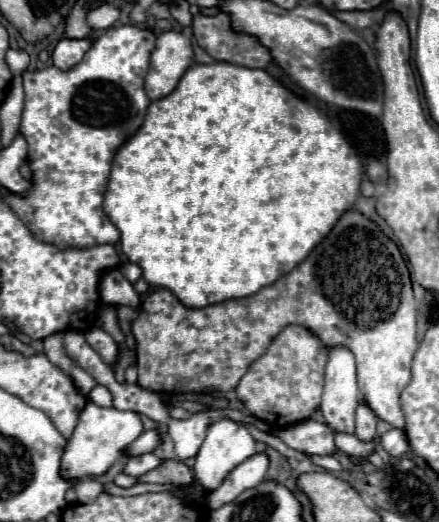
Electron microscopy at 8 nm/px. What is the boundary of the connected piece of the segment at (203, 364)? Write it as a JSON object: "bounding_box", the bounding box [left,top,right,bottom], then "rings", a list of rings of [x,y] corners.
{"bounding_box":[132,209,418,429],"rings":[[[348,209],[340,219],[338,223],[334,225],[334,229],[324,237],[322,243],[318,243],[314,247],[314,251],[296,267],[292,269],[290,273],[282,275],[274,285],[268,285],[264,289],[260,289],[258,293],[250,295],[250,297],[242,297],[242,299],[230,299],[230,301],[222,301],[222,303],[216,303],[216,305],[208,305],[208,307],[202,307],[202,309],[190,309],[190,307],[184,307],[178,297],[174,297],[174,293],[170,293],[168,289],[156,289],[154,293],[146,295],[142,299],[142,309],[132,325],[132,333],[136,337],[136,345],[138,345],[138,385],[144,387],[144,389],[150,389],[150,391],[156,391],[156,393],[186,393],[186,391],[230,391],[238,385],[238,381],[242,379],[242,375],[248,371],[250,363],[256,361],[258,357],[262,357],[262,353],[266,353],[270,341],[286,327],[286,325],[302,325],[306,329],[310,329],[314,335],[318,335],[318,339],[326,345],[326,347],[334,347],[334,345],[344,345],[348,347],[354,355],[356,355],[356,365],[358,365],[358,387],[360,391],[364,393],[364,401],[374,409],[374,413],[388,421],[388,423],[398,423],[398,429],[404,429],[404,413],[402,413],[402,407],[400,407],[400,393],[402,389],[406,387],[406,383],[410,381],[410,363],[412,363],[412,357],[418,349],[418,341],[416,341],[416,299],[414,299],[414,293],[412,293],[412,281],[410,281],[410,273],[408,273],[408,267],[406,267],[406,261],[398,249],[398,245],[388,239],[380,227],[370,221],[368,217],[364,217],[360,211],[356,209]]]}

